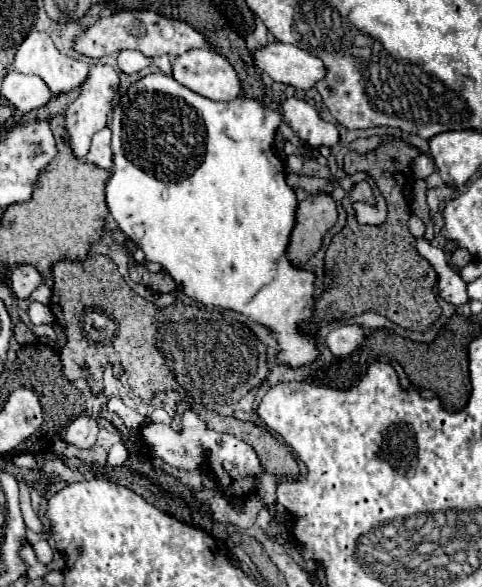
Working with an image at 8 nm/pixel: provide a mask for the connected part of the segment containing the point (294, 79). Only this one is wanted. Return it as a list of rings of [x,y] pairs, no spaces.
[[[269,43],[253,53],[253,65],[265,71],[273,81],[295,89],[309,89],[325,75],[323,61],[311,53],[285,43]]]

